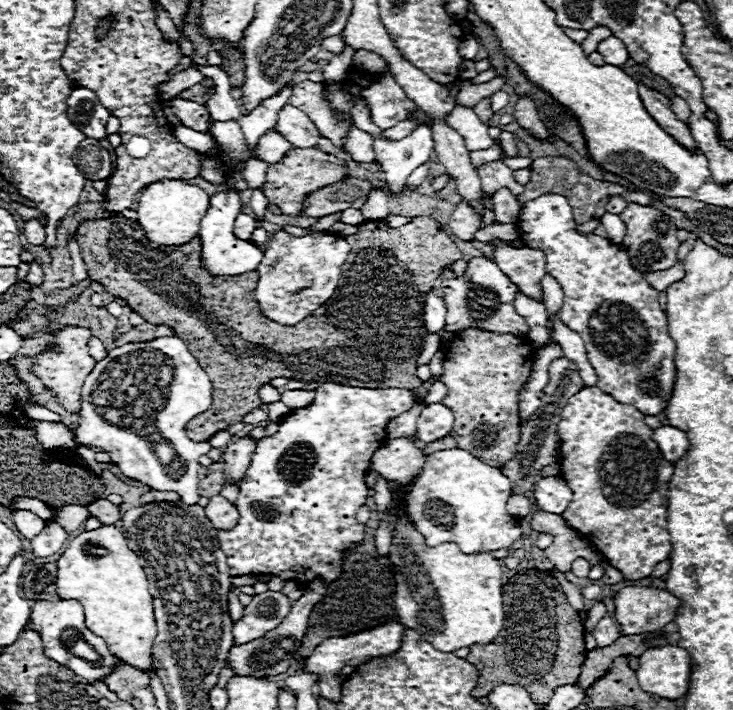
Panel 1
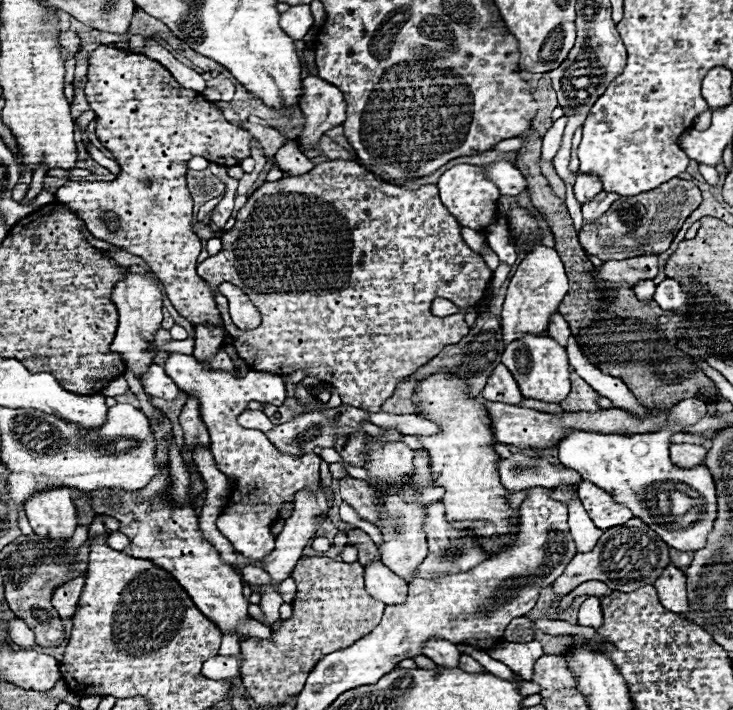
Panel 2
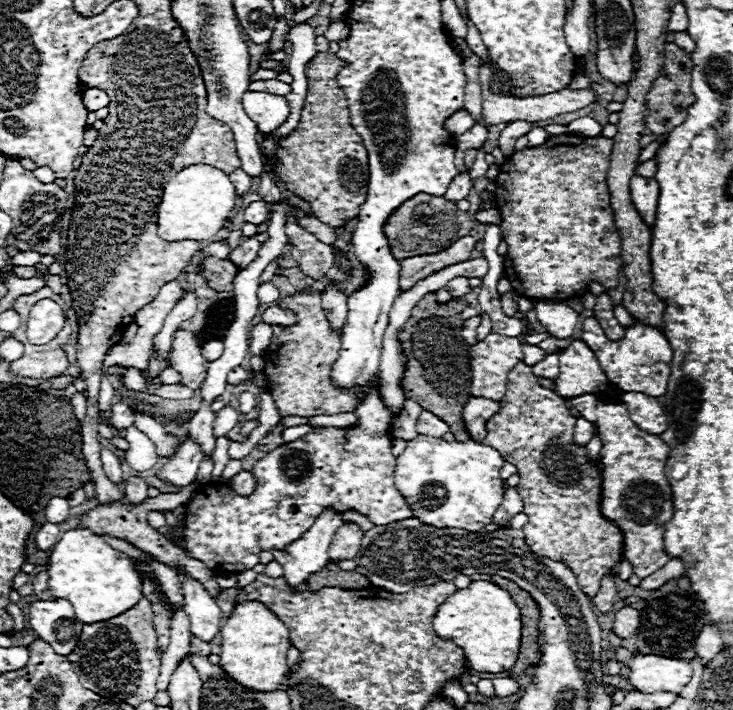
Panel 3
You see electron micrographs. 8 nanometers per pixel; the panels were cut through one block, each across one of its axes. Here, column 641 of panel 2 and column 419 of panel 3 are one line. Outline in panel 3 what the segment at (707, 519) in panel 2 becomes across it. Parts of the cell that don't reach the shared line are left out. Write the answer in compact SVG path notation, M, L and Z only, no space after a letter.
M418 434L414 440L408 442L406 450L398 456L396 464L396 488L406 496L408 506L412 508L414 516L422 522L436 526L436 528L464 528L470 532L478 532L486 524L492 522L492 514L500 506L502 500L502 478L500 468L504 464L504 458L498 450L480 444L480 442L446 442L442 438L432 438Z

